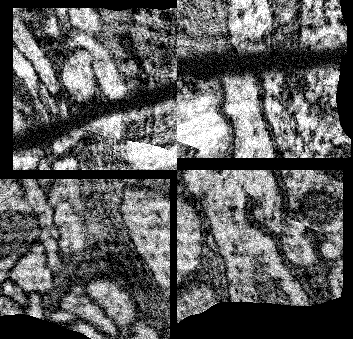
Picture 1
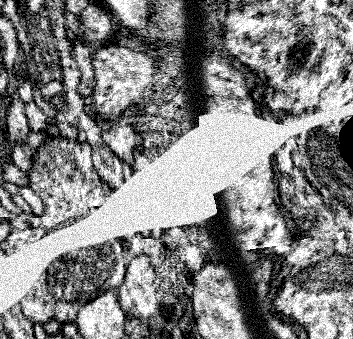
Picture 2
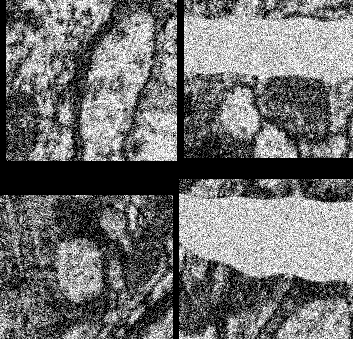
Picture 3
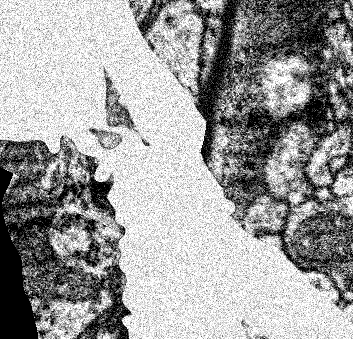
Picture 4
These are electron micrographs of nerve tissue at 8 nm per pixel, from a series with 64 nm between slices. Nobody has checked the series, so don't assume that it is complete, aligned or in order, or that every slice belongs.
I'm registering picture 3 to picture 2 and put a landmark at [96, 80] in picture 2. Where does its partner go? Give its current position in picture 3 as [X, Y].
[102, 278]

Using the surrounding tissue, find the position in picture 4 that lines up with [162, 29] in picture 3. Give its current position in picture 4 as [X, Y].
[205, 47]

